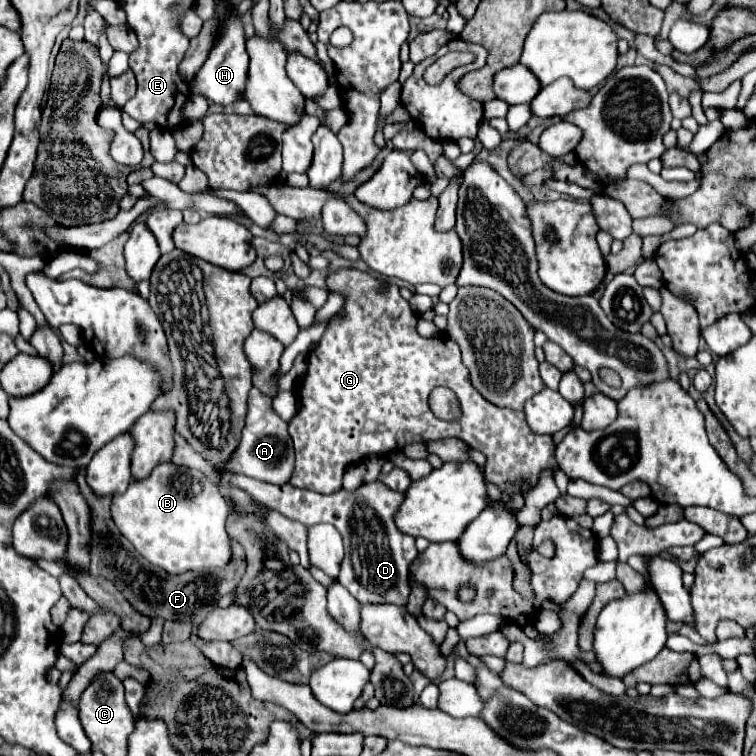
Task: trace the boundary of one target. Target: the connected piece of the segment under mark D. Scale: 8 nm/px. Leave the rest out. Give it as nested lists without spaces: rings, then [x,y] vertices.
[[[175,434],[175,456],[173,462],[179,466],[197,468],[203,474],[211,476],[215,474],[221,482],[227,482],[231,486],[237,486],[245,492],[249,492],[255,500],[269,506],[271,510],[283,514],[285,518],[299,520],[305,526],[313,526],[317,522],[329,522],[333,524],[345,542],[345,560],[341,564],[339,584],[343,584],[351,596],[355,596],[361,604],[397,604],[405,606],[409,598],[409,566],[417,558],[415,538],[399,532],[395,526],[395,514],[405,498],[401,492],[391,492],[383,488],[377,480],[371,484],[363,484],[357,490],[339,490],[333,494],[319,494],[309,490],[299,490],[295,486],[275,486],[267,482],[253,480],[243,474],[223,476],[221,472],[215,472],[207,460],[199,458],[193,448],[187,446],[187,442]]]

